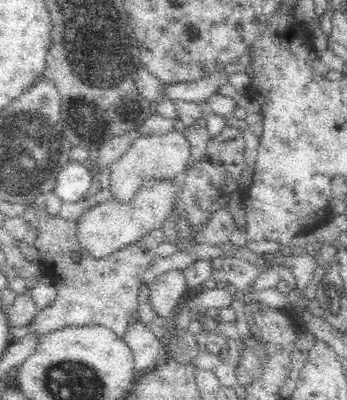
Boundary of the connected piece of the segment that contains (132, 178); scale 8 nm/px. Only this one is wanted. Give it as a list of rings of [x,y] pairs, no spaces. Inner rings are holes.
[[[176,127],[166,134],[140,134],[131,144],[129,150],[110,164],[111,174],[109,174],[109,188],[112,195],[123,201],[131,200],[147,179],[181,177],[192,162],[191,141],[187,139],[181,127]]]

